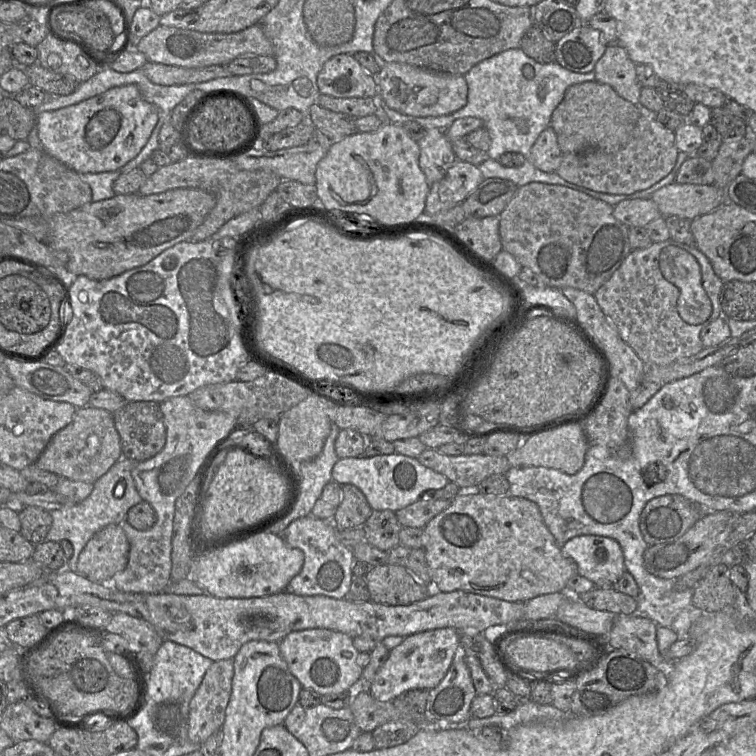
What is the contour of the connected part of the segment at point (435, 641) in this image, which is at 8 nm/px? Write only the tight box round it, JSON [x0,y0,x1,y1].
[369,628,460,701]

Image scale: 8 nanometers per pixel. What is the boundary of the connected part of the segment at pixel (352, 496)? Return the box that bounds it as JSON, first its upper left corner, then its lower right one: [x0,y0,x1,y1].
[333,484,372,530]

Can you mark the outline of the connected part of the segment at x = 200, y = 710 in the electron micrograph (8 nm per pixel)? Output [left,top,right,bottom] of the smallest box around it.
[188,659,233,745]

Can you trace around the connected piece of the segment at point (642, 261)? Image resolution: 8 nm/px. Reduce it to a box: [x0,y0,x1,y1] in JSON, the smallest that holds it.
[594,238,723,366]

